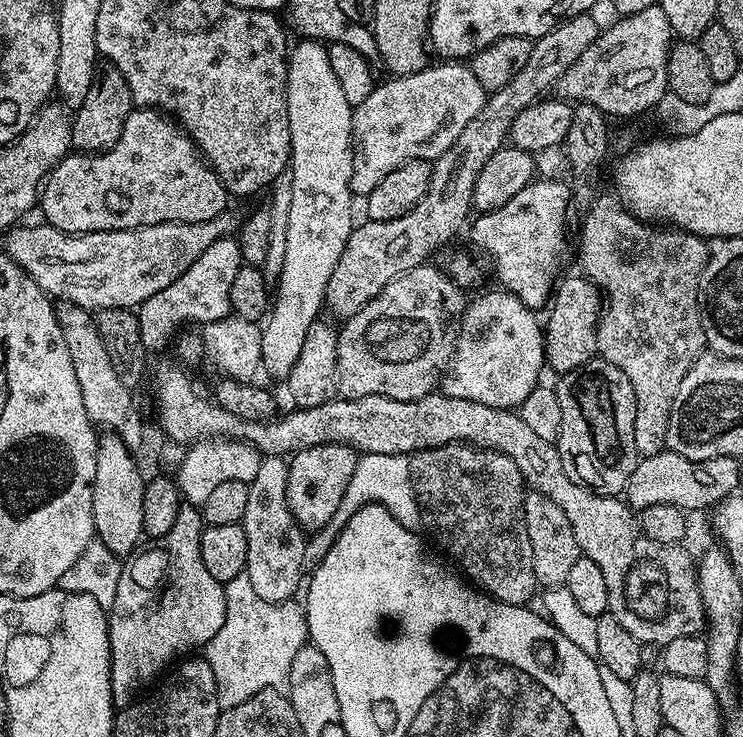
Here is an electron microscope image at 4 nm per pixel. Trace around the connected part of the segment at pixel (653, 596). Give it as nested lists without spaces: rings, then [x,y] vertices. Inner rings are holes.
[[[171,359],[160,360],[156,364],[156,373],[152,376],[152,384],[156,387],[156,416],[160,419],[160,428],[168,435],[167,439],[171,443],[179,446],[191,446],[201,440],[215,440],[223,438],[226,440],[242,440],[246,444],[252,445],[261,457],[265,456],[282,456],[287,457],[289,454],[295,454],[306,450],[310,446],[318,446],[319,444],[348,444],[351,448],[356,449],[357,453],[363,454],[369,452],[370,454],[398,454],[399,456],[408,456],[414,452],[421,452],[427,448],[437,448],[438,446],[446,446],[447,444],[472,444],[475,448],[485,448],[486,450],[494,450],[506,454],[510,458],[514,458],[514,466],[518,466],[518,470],[522,474],[525,485],[531,491],[541,492],[546,494],[546,498],[550,498],[550,502],[556,503],[557,506],[566,514],[567,520],[570,521],[570,527],[574,529],[574,538],[578,538],[578,546],[581,553],[590,558],[590,562],[594,562],[602,570],[603,576],[606,578],[606,594],[608,595],[608,612],[614,618],[618,618],[618,622],[622,622],[625,630],[630,630],[630,634],[634,634],[634,638],[640,641],[641,645],[648,646],[648,644],[657,644],[663,646],[674,642],[674,638],[690,638],[691,636],[701,635],[706,628],[706,617],[704,615],[704,607],[700,601],[700,583],[696,580],[696,564],[694,563],[694,556],[684,549],[683,543],[678,544],[663,544],[662,542],[654,542],[654,538],[645,536],[640,531],[640,522],[637,513],[629,508],[623,499],[615,496],[603,496],[597,492],[592,492],[586,486],[578,486],[574,482],[570,482],[570,478],[562,470],[562,458],[558,454],[555,444],[546,442],[546,438],[538,438],[538,434],[534,434],[526,426],[526,422],[522,422],[522,418],[515,411],[509,409],[495,409],[494,406],[482,405],[481,402],[474,402],[466,398],[458,398],[457,396],[445,396],[443,391],[437,390],[428,393],[427,396],[418,398],[417,400],[395,400],[394,398],[386,398],[382,394],[366,394],[366,398],[354,398],[353,400],[346,400],[337,398],[330,402],[322,402],[322,406],[310,406],[309,408],[296,408],[291,410],[283,416],[277,414],[271,420],[247,420],[246,418],[238,418],[238,414],[230,414],[230,410],[222,410],[211,399],[208,400],[204,396],[199,396],[198,393],[192,389],[192,380],[187,376],[185,369],[179,363],[173,362]]]

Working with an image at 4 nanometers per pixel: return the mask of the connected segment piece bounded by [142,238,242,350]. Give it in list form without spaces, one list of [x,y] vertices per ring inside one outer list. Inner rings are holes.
[[[225,238],[214,242],[214,246],[206,246],[206,250],[194,258],[187,270],[174,278],[170,286],[166,286],[166,290],[158,290],[158,294],[148,300],[142,312],[142,324],[147,329],[144,334],[145,348],[155,350],[164,348],[167,344],[169,347],[170,337],[181,326],[203,326],[228,316],[232,312],[230,286],[233,285],[234,278],[238,278],[241,266],[239,242],[236,238]]]

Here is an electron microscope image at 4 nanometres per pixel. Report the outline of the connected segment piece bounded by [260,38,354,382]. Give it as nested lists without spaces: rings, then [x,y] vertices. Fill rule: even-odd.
[[[304,38],[299,42],[301,44],[297,48],[295,45],[288,53],[288,121],[292,143],[290,161],[292,189],[290,214],[286,217],[286,258],[280,279],[274,286],[274,299],[263,321],[261,334],[260,367],[280,382],[287,381],[294,362],[298,362],[302,342],[306,342],[306,334],[310,334],[310,326],[321,315],[320,308],[325,307],[324,295],[327,283],[338,265],[354,227],[352,220],[354,193],[350,186],[354,105],[346,102],[346,98],[342,95],[342,86],[339,85],[338,78],[334,78],[327,47],[320,40]]]

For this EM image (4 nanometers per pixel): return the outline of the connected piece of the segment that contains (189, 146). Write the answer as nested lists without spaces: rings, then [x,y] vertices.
[[[147,106],[137,107],[126,118],[126,126],[118,138],[118,142],[109,152],[98,152],[95,154],[69,154],[59,160],[48,173],[40,190],[38,201],[39,211],[44,211],[43,219],[63,232],[109,232],[110,230],[122,230],[123,228],[141,228],[151,224],[165,224],[166,222],[178,222],[179,224],[201,224],[220,216],[229,207],[230,193],[224,188],[216,176],[216,172],[208,165],[207,160],[200,155],[188,133],[172,119],[171,116]]]

